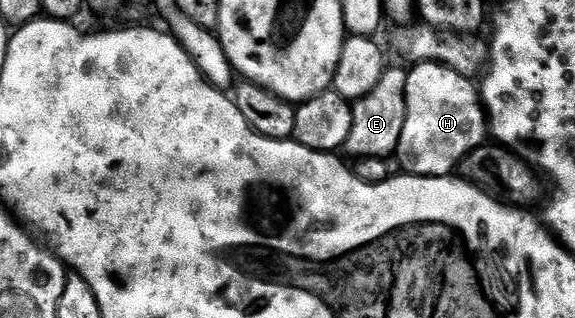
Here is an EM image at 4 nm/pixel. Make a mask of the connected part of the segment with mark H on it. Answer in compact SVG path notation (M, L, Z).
M420 62L415 65L416 69L411 69L408 72L408 81L406 82L406 126L402 126L402 138L398 142L394 156L395 159L400 159L400 164L405 173L409 176L447 176L451 177L452 172L461 167L467 156L476 148L479 148L481 144L485 143L486 137L489 135L490 129L488 126L488 121L486 119L486 113L484 111L484 106L482 103L481 93L478 91L469 77L458 74L453 68L448 67L447 64L443 62Z

